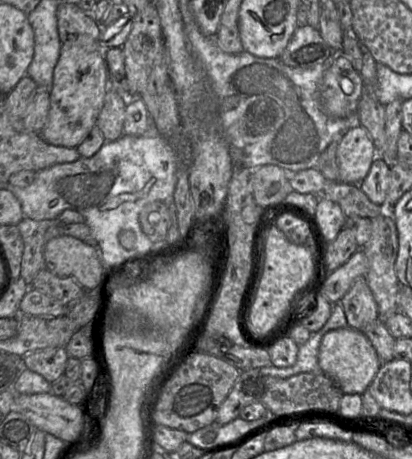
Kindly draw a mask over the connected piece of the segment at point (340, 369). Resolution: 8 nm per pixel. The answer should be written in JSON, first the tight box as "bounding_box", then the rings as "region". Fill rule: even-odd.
{"bounding_box":[318,327,380,395],"region":[[[350,327],[325,334],[319,347],[318,363],[322,372],[336,383],[343,394],[362,395],[380,369],[380,361],[369,339],[363,332]]]}

